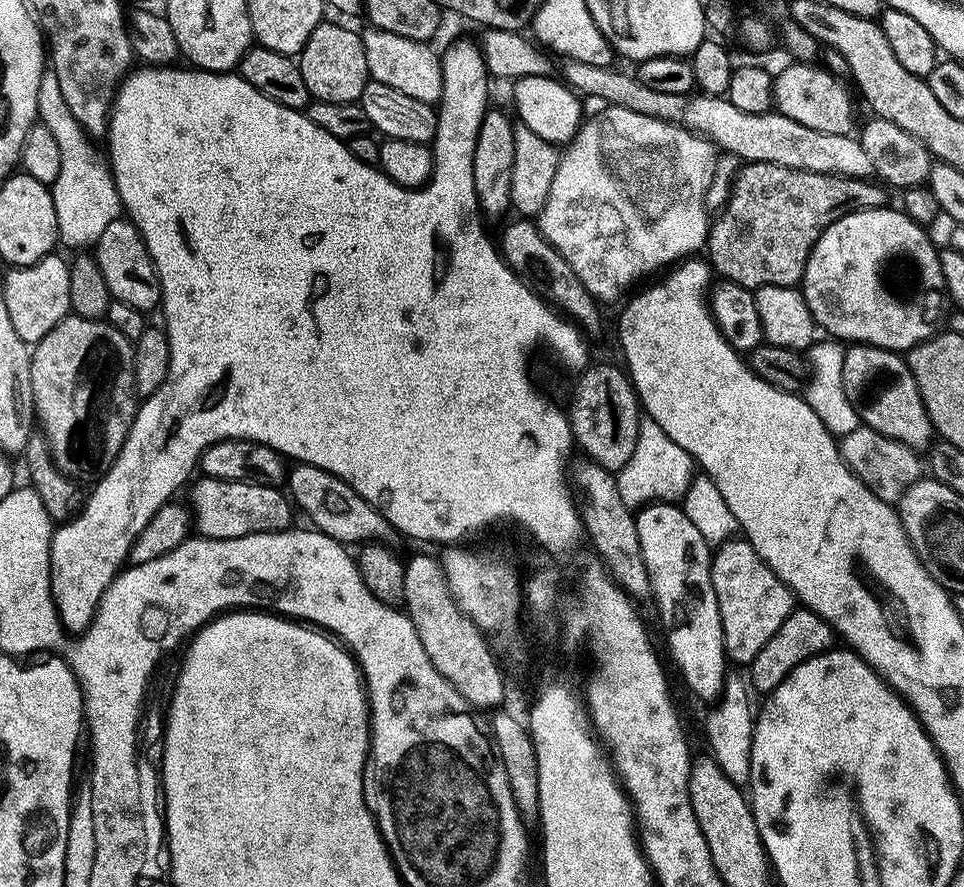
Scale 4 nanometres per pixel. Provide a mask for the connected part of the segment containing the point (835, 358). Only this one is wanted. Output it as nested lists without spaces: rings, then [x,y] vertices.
[[[766,286],[755,289],[755,293],[758,318],[762,318],[762,330],[767,343],[780,346],[782,350],[794,350],[801,354],[807,353],[807,348],[813,347],[806,399],[814,414],[822,418],[826,430],[830,430],[833,436],[842,438],[846,434],[854,434],[854,430],[862,427],[862,421],[844,389],[845,349],[836,342],[816,344],[816,335],[818,335],[816,319],[814,314],[810,314],[810,306],[806,306],[806,298],[799,287]]]

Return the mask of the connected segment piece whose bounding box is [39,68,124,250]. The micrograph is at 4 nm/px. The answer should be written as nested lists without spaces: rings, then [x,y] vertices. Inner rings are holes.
[[[51,68],[45,69],[42,76],[39,114],[43,127],[50,130],[61,151],[62,171],[51,187],[61,243],[70,248],[80,248],[76,250],[95,247],[107,227],[123,217],[123,204],[111,169],[100,162],[93,146],[95,143],[74,117],[59,85],[58,74]]]

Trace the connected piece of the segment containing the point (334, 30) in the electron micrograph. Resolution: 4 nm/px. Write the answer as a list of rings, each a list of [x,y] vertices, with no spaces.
[[[325,22],[314,30],[306,50],[301,52],[298,63],[302,78],[310,89],[313,101],[338,102],[339,104],[360,104],[370,77],[368,75],[366,46],[359,31],[351,32],[340,24]]]

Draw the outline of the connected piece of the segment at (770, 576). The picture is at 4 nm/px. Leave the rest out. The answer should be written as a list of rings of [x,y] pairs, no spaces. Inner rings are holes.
[[[737,538],[721,547],[712,561],[712,577],[714,578],[714,594],[718,594],[718,606],[722,610],[722,626],[724,627],[724,645],[728,651],[728,659],[733,665],[750,666],[758,654],[782,630],[786,618],[796,611],[798,601],[770,570],[770,566],[754,550],[747,539]]]

